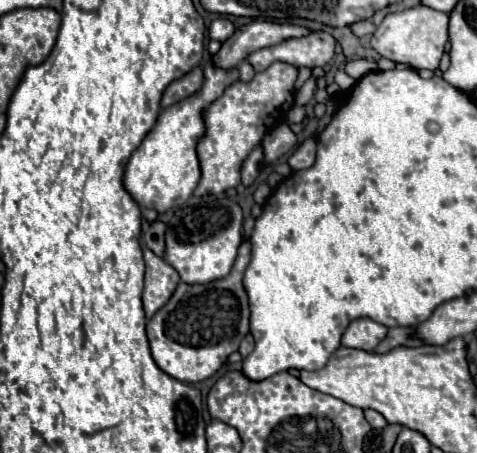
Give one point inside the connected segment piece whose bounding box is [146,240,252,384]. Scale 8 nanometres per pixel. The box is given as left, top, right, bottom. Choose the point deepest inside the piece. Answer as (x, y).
(202, 324)

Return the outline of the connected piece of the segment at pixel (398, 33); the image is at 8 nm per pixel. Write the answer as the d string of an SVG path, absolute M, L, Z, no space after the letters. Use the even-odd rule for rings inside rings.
M420 4L396 14L388 14L382 20L382 24L376 28L376 32L372 34L370 46L382 58L388 58L392 62L408 64L412 68L436 70L440 66L446 40L448 40L448 14Z

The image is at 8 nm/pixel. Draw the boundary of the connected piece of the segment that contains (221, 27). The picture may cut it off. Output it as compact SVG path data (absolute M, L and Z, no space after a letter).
M218 18L210 24L210 38L218 42L226 42L234 34L234 24L226 18Z

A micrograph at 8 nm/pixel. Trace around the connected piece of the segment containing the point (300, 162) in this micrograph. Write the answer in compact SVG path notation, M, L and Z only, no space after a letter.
M310 136L310 138L306 138L306 142L290 156L288 164L290 164L290 168L292 168L294 172L298 172L298 170L310 168L310 166L314 164L314 160L316 160L316 140Z

